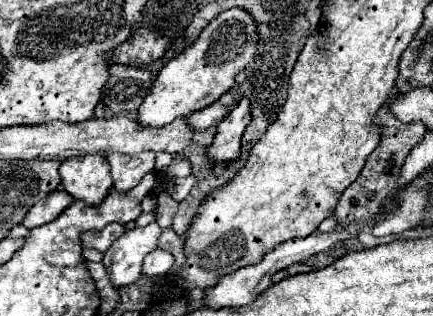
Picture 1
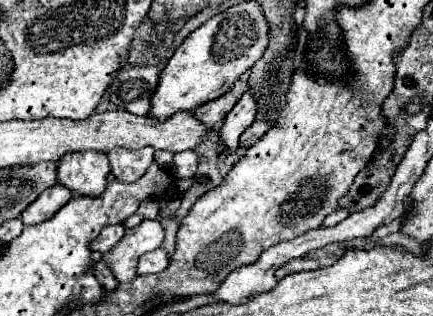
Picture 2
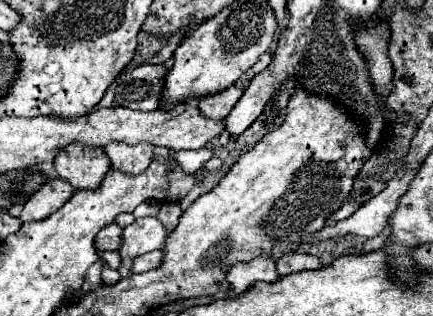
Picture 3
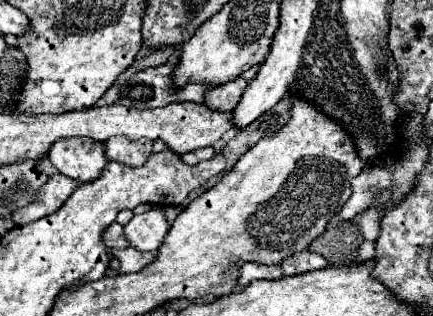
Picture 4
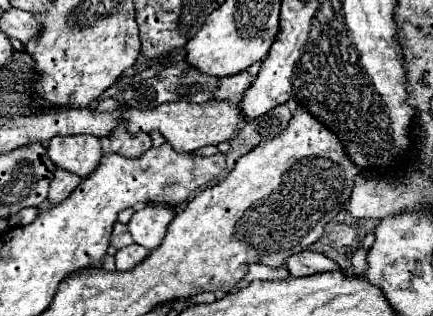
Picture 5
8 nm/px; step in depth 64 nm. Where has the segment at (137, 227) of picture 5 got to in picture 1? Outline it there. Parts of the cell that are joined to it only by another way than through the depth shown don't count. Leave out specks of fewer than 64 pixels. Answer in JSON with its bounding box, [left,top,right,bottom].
[104,222,162,288]

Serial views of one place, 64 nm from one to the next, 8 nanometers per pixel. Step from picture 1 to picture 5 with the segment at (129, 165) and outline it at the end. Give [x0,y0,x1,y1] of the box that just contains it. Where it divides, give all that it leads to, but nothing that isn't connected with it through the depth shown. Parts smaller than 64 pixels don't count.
[110,128,152,158]

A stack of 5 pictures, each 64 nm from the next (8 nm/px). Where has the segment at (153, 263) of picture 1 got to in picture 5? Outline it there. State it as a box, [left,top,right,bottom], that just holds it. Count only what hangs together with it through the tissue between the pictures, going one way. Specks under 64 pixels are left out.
[114,244,150,272]

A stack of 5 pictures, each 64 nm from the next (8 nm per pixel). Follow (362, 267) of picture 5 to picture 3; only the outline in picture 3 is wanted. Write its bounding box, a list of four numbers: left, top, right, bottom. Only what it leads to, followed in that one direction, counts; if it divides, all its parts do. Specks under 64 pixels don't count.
[364,228,392,252]

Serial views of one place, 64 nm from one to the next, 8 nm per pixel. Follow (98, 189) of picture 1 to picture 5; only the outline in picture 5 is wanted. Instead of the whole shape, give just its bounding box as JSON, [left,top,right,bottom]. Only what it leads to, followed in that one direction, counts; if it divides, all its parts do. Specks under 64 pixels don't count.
[46,136,102,178]

